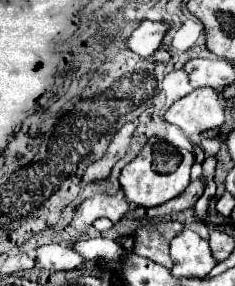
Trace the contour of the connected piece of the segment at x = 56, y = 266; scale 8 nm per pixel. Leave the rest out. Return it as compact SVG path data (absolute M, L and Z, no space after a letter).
M46 244L36 248L36 264L44 270L74 270L84 262L80 254L72 250L72 246Z

